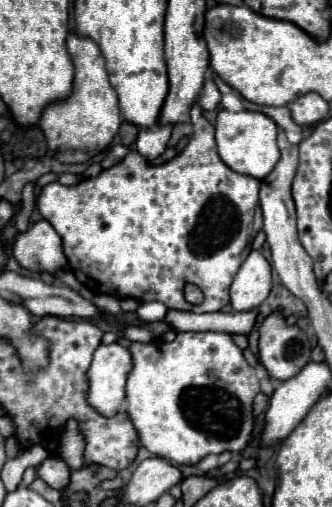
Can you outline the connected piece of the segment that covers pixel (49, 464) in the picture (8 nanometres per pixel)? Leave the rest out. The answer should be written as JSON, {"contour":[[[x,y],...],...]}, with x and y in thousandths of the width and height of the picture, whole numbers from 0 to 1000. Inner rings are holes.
{"contour":[[[139,905],[108,921],[108,937],[120,945],[133,945],[145,957],[157,957],[163,964],[193,964],[205,957],[205,941],[211,941],[211,925],[187,905]]]}

